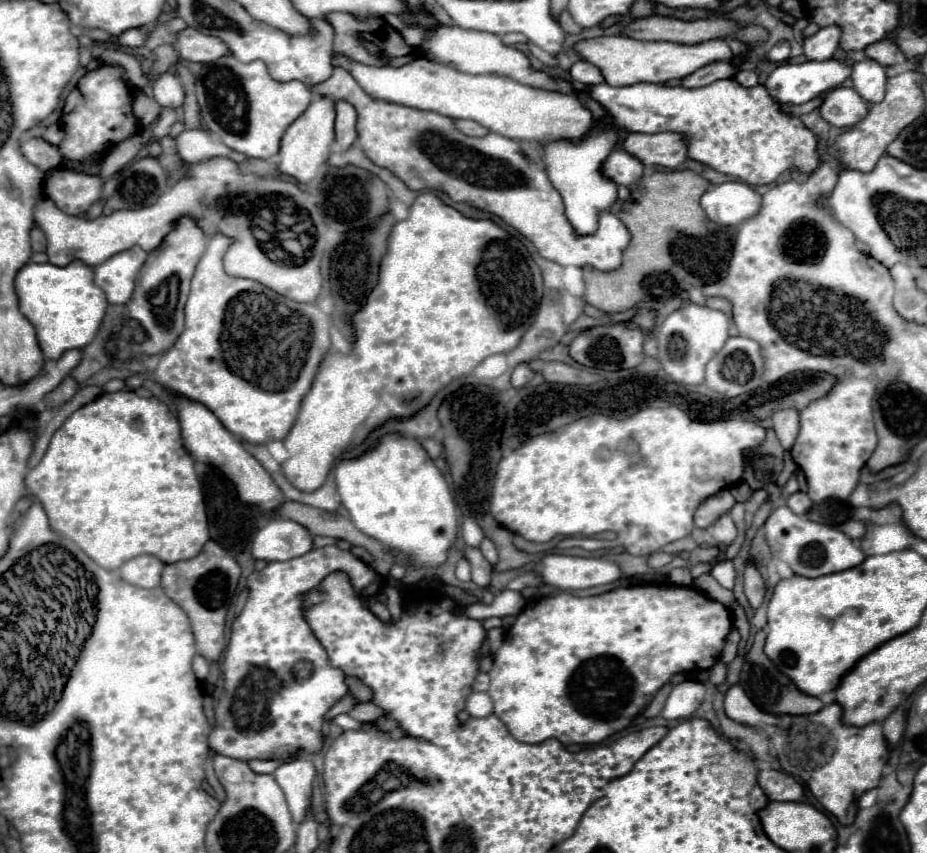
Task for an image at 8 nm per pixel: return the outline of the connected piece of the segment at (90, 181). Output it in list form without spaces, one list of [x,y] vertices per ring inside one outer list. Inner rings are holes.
[[[53,170],[45,182],[45,194],[71,216],[85,216],[89,206],[101,198],[103,180],[71,170]]]

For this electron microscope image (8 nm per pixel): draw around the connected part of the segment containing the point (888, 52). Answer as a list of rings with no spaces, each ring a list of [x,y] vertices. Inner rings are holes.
[[[885,38],[885,40],[881,40],[881,42],[875,42],[875,44],[867,46],[867,48],[865,48],[865,54],[867,54],[867,58],[879,62],[881,66],[903,64],[903,62],[905,62],[903,52],[901,52],[899,46],[897,46],[893,40],[889,40],[889,38]]]

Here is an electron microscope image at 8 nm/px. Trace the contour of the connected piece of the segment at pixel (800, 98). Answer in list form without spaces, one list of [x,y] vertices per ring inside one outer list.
[[[825,60],[825,62],[803,62],[803,64],[779,64],[767,78],[765,88],[769,94],[783,102],[783,104],[805,104],[811,98],[817,98],[821,92],[833,90],[841,86],[845,78],[851,74],[851,64],[841,64],[837,60]]]

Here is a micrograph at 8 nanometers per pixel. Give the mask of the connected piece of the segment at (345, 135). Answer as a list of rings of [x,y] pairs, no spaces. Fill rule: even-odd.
[[[335,100],[335,114],[337,114],[335,116],[335,142],[343,150],[347,150],[357,138],[357,130],[355,130],[357,112],[349,102]]]

